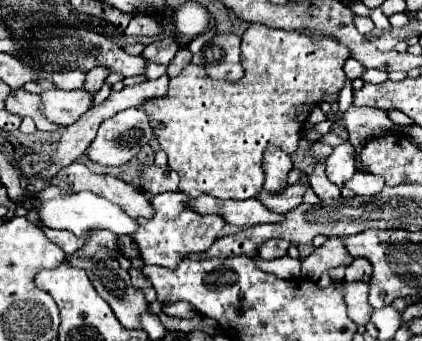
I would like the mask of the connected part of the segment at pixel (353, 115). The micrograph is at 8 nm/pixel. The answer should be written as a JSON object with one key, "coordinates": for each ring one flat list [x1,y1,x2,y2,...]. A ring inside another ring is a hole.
{"coordinates":[[350,104,348,110,342,114,342,122,350,132,350,142,356,148,356,154,360,154,368,138,382,136,396,130,394,122,388,118,386,112,378,108,358,108,354,104]]}

